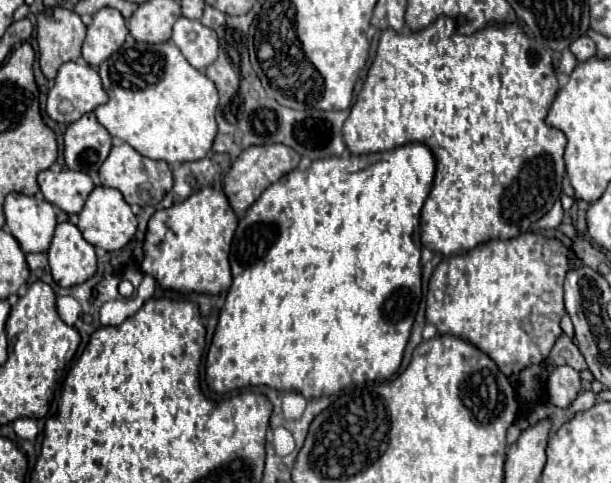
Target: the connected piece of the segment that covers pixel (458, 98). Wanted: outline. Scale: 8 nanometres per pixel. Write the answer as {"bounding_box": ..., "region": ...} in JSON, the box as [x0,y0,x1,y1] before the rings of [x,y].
{"bounding_box":[342,16,566,256],"region":[[[440,16],[434,24],[428,28],[422,28],[418,32],[400,34],[392,28],[384,30],[378,42],[376,58],[368,70],[368,78],[364,82],[362,92],[356,98],[356,104],[352,106],[352,112],[348,120],[344,122],[342,134],[346,146],[352,150],[352,154],[368,154],[368,152],[384,152],[408,142],[422,142],[428,148],[432,148],[432,154],[436,158],[436,176],[430,196],[424,202],[422,214],[420,214],[420,240],[426,248],[440,252],[444,256],[448,254],[462,254],[464,250],[472,250],[472,246],[478,246],[480,242],[488,242],[488,238],[514,238],[516,234],[528,232],[534,222],[538,222],[560,198],[562,194],[562,178],[566,174],[564,164],[564,148],[566,148],[566,136],[558,130],[546,124],[548,106],[552,104],[552,98],[558,92],[558,78],[554,70],[554,58],[552,52],[530,38],[524,30],[522,22],[506,22],[506,24],[490,24],[482,30],[476,30],[474,34],[462,36],[456,32],[456,22],[450,16]]]}

